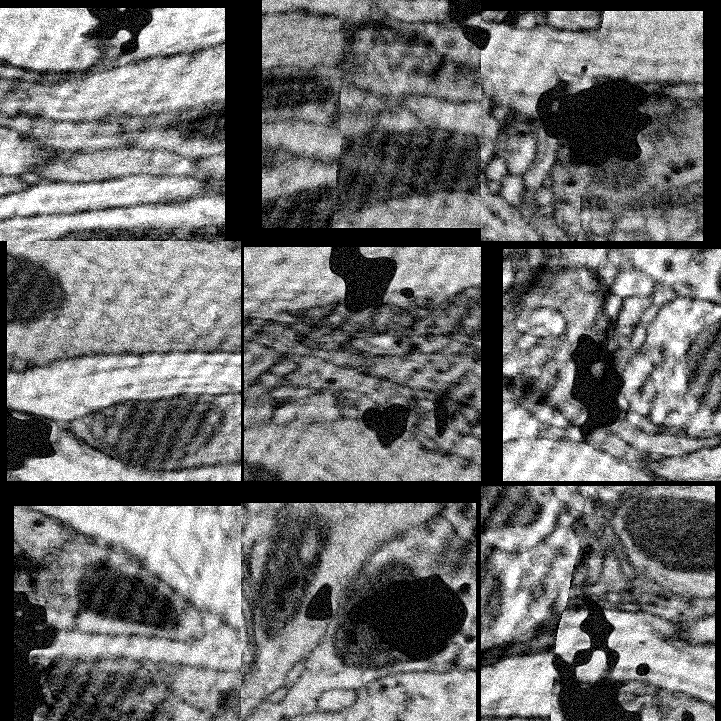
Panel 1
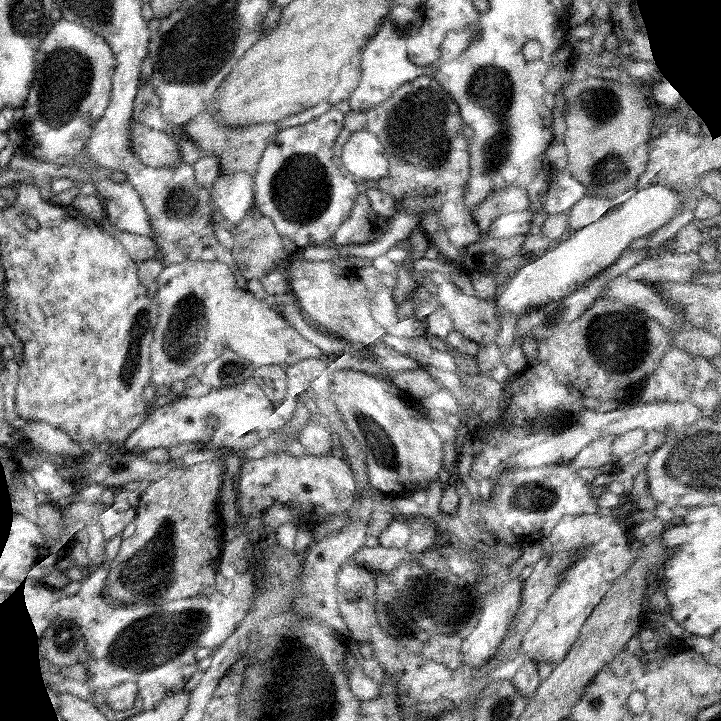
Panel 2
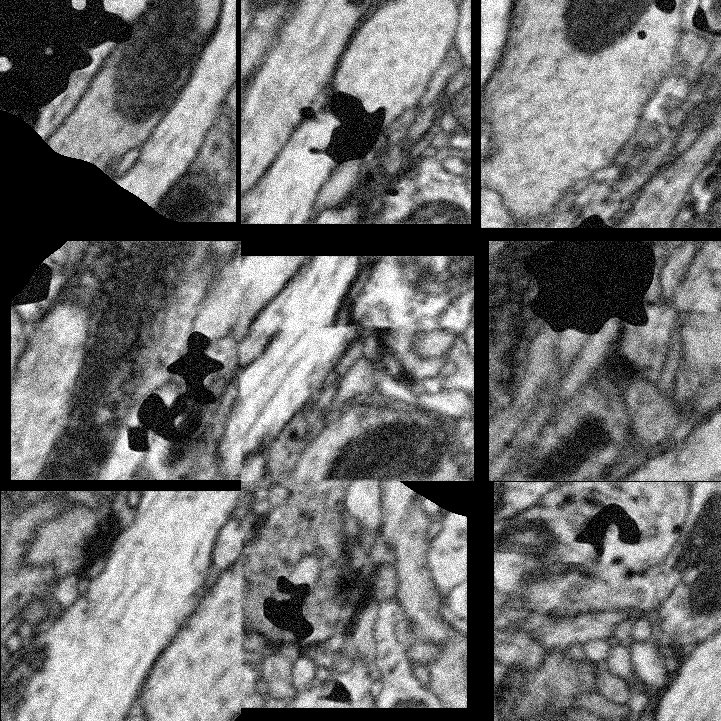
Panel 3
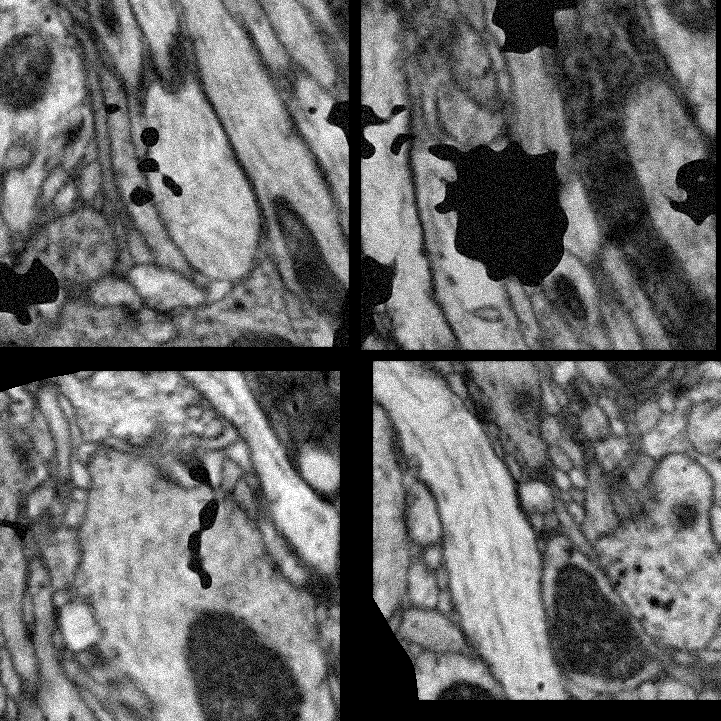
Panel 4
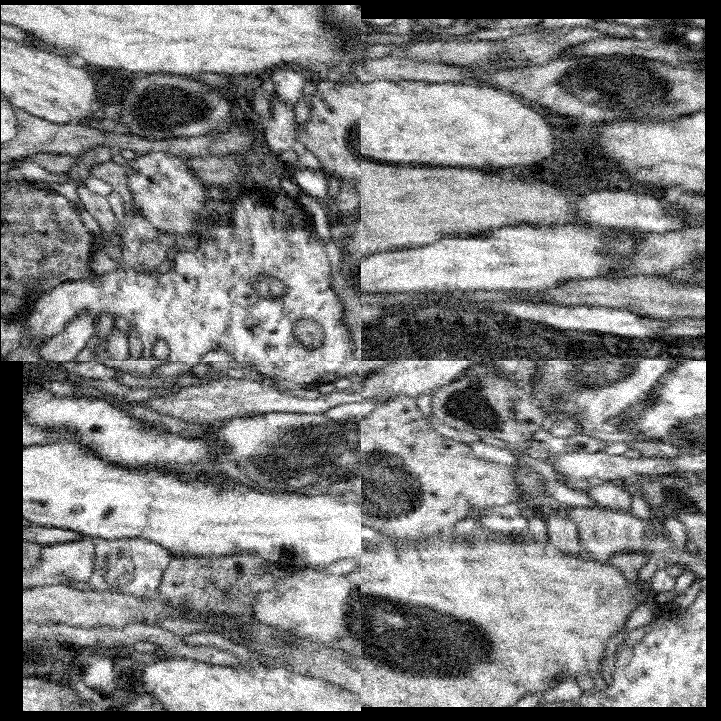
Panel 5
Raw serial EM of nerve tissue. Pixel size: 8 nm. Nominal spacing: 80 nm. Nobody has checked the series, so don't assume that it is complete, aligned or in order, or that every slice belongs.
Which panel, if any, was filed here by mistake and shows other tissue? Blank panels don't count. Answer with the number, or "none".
2

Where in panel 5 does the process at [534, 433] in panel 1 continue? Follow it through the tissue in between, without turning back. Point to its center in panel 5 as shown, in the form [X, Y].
[68, 347]

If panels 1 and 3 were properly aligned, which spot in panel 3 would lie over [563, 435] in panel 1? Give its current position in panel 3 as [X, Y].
[445, 75]

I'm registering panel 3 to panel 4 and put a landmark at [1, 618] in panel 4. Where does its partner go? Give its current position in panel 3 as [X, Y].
[707, 159]

